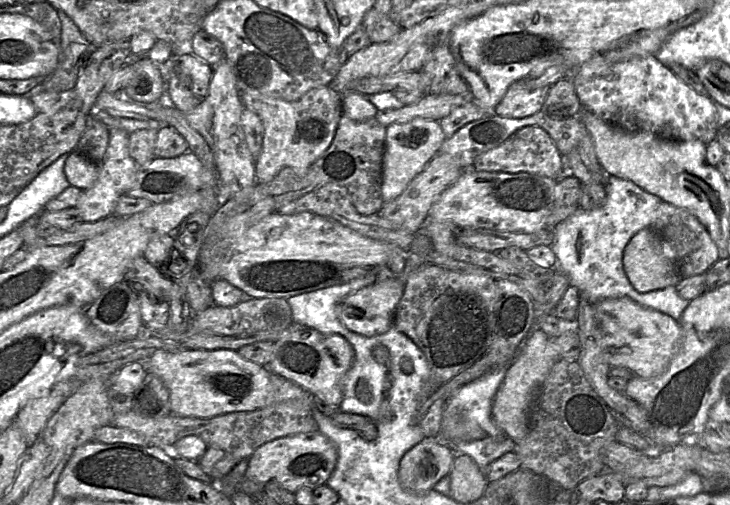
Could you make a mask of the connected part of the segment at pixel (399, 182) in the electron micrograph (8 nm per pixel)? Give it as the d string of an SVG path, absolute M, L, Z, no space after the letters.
M413 118L386 127L381 182L383 203L396 199L405 190L410 181L439 154L445 139L439 122L434 119Z

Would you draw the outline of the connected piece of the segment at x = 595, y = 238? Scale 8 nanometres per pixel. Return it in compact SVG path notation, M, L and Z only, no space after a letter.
M608 175L605 190L606 199L603 205L594 210L579 208L556 226L550 245L557 257L556 267L568 277L571 286L579 290L582 301L597 302L608 298L628 297L644 307L657 310L679 321L690 301L683 299L679 295L676 286L668 286L649 292L639 292L629 281L623 267L623 254L626 245L640 230L651 227L653 223L653 211L664 201L646 192L633 182L614 175Z

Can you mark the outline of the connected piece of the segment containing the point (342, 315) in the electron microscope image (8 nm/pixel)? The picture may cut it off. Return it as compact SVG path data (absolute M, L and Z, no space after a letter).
M402 275L378 281L342 297L336 304L336 314L346 328L357 334L371 337L385 333L393 325L395 309L404 286Z

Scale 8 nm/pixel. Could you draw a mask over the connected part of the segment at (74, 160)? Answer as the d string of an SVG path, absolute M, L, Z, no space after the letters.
M75 151L68 155L64 165L66 179L71 186L81 190L91 188L100 175L101 164Z

